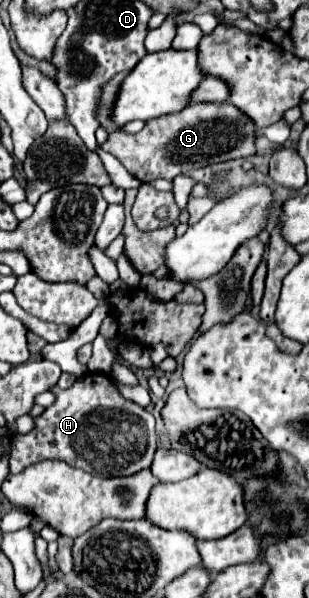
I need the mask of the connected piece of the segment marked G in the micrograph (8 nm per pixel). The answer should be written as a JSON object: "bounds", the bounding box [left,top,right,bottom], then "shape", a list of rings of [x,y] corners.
{"bounds":[102,102,256,182],"shape":[[[196,102],[178,114],[166,114],[146,122],[138,134],[128,134],[122,128],[112,132],[102,144],[102,150],[116,156],[134,178],[140,182],[150,182],[156,178],[174,180],[178,174],[186,174],[208,164],[254,156],[254,142],[256,126],[236,106],[228,102]]]}

